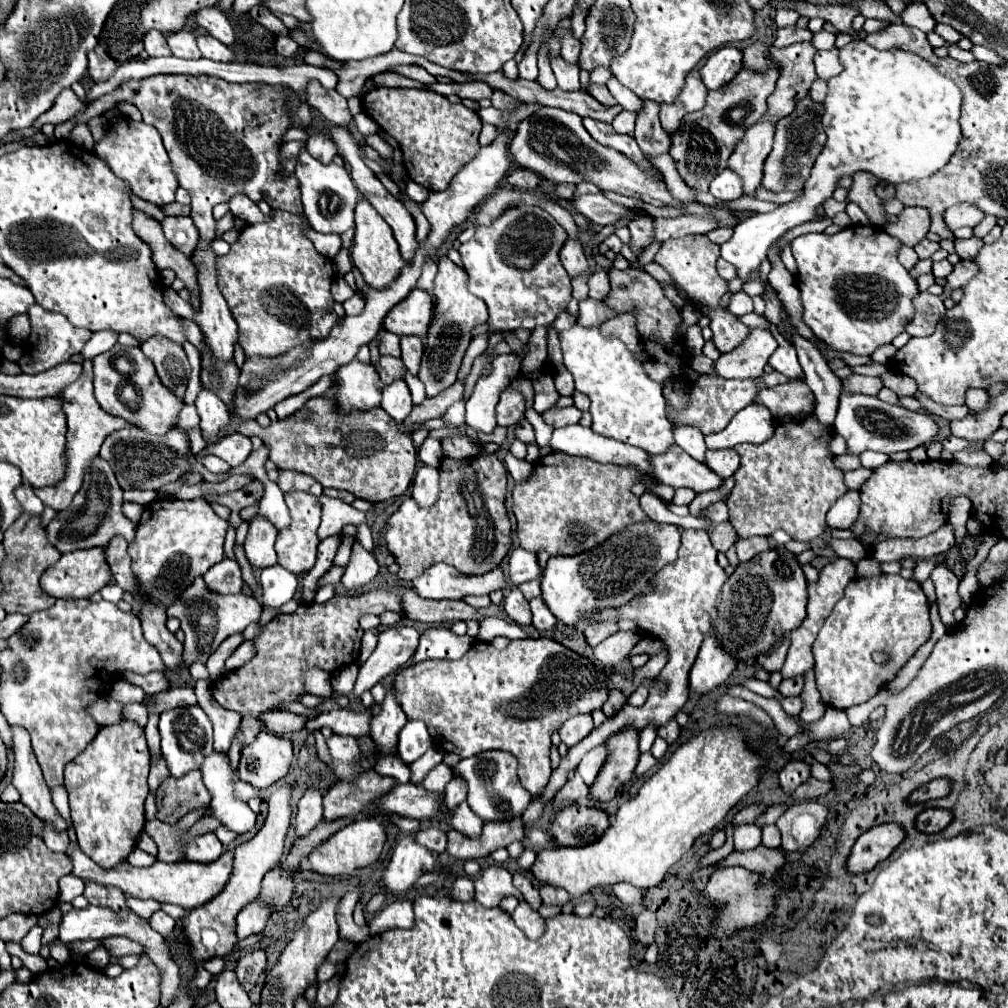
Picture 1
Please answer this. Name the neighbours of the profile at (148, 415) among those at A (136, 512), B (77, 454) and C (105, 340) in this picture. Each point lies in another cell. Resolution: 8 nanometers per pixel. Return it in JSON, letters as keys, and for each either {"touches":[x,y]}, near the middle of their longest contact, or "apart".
{"A":"apart","B":{"touches":[97,401]},"C":{"touches":[103,352]}}

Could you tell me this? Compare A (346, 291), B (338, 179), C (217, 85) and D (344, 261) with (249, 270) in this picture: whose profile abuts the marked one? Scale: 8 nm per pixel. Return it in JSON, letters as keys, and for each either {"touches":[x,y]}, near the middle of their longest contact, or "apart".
{"A":{"touches":[330,290]},"B":{"touches":[307,218]},"C":{"touches":[287,211]},"D":{"touches":[334,266]}}

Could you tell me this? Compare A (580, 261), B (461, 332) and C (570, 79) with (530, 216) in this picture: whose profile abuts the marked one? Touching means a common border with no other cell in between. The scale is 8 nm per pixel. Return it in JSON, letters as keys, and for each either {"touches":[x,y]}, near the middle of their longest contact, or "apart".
{"A":{"touches":[561,261]},"B":{"touches":[474,294]},"C":"apart"}

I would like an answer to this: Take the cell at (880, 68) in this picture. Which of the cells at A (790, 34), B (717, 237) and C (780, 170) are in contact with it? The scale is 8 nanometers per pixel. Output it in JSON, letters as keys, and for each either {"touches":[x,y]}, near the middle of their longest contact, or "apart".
{"A":"apart","B":{"touches":[729,239]},"C":{"touches":[823,145]}}

